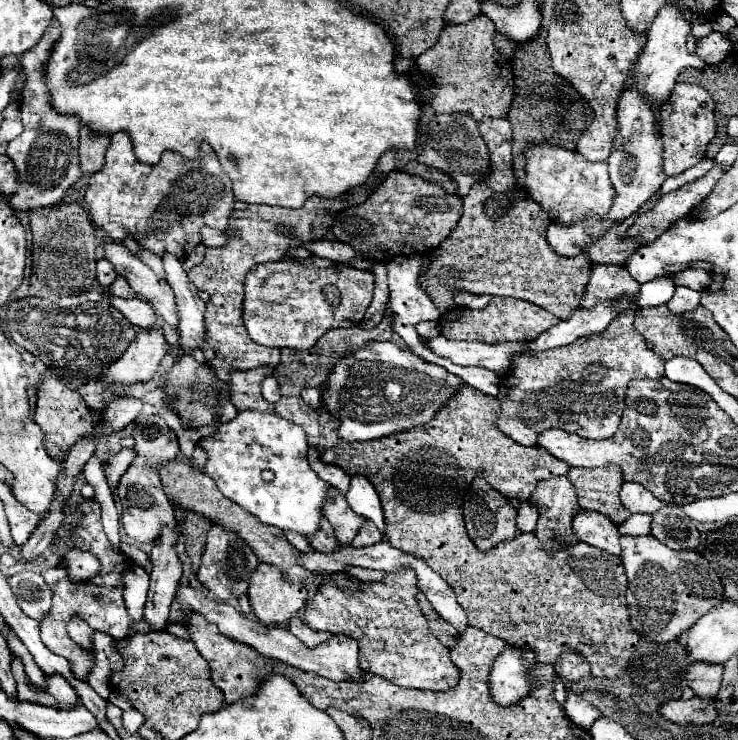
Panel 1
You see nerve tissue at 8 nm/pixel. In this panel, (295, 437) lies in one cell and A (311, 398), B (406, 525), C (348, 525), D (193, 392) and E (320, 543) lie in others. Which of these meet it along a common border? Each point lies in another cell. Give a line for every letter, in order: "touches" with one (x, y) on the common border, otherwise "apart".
A: apart
B: touches (295, 424)
C: touches (327, 502)
D: touches (230, 420)
E: touches (318, 529)

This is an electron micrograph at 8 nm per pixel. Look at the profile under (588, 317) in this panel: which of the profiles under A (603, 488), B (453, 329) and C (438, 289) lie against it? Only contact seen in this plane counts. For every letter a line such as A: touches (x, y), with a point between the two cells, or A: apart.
A: apart
B: touches (544, 331)
C: touches (570, 314)

